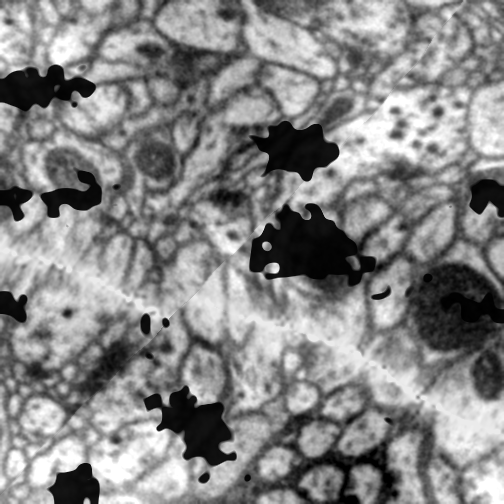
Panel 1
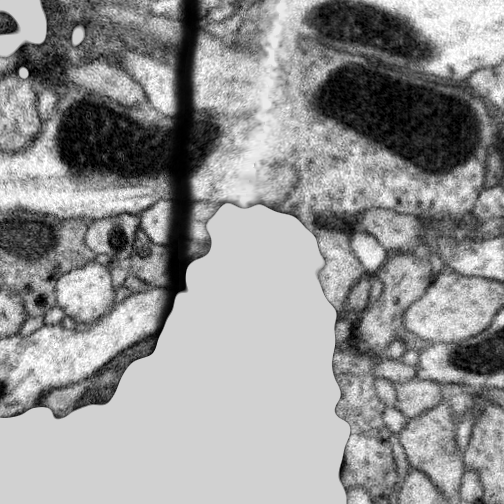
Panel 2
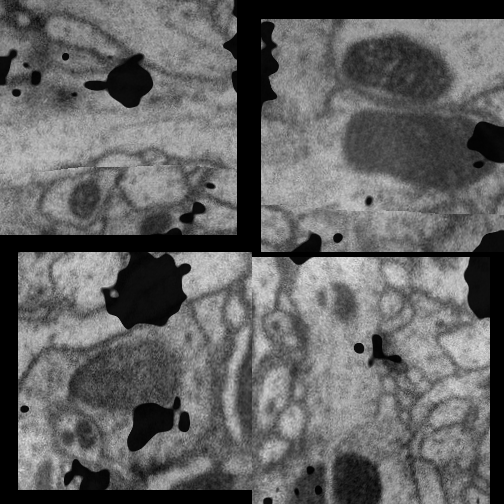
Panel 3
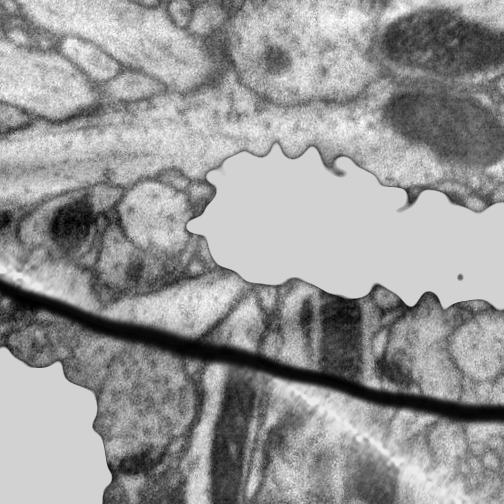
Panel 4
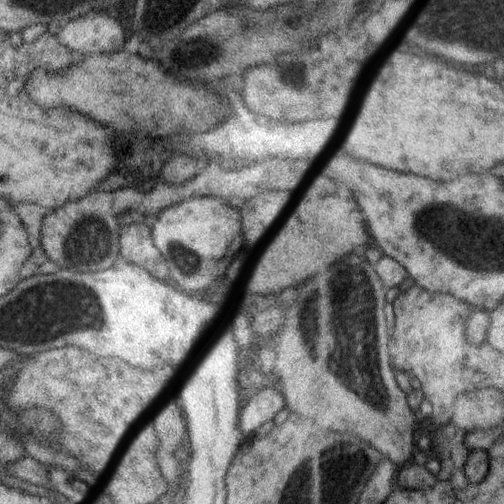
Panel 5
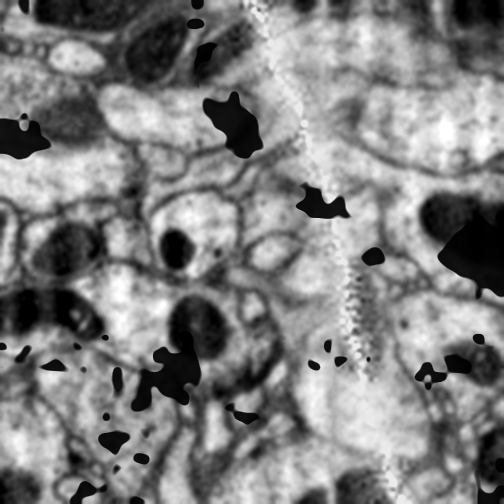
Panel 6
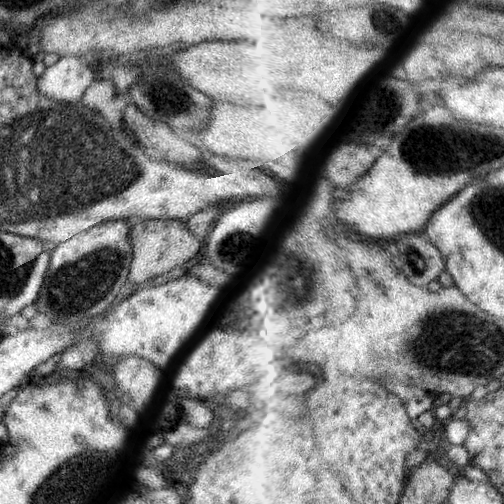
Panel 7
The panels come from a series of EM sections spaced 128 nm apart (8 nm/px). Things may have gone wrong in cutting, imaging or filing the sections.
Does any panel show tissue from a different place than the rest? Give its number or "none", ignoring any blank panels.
1

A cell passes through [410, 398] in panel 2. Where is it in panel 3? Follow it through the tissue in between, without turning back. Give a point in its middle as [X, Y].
[452, 413]

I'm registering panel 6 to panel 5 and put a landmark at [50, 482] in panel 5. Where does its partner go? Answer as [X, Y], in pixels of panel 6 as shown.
[41, 482]

